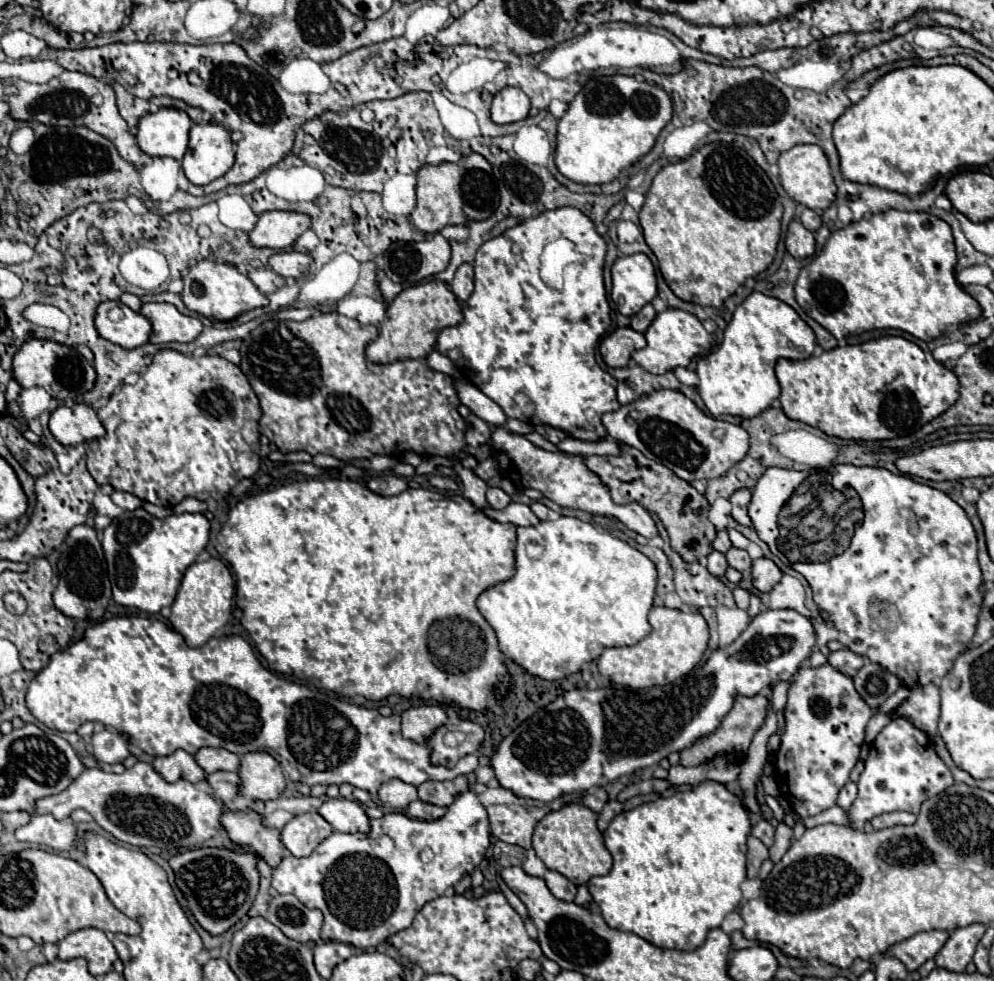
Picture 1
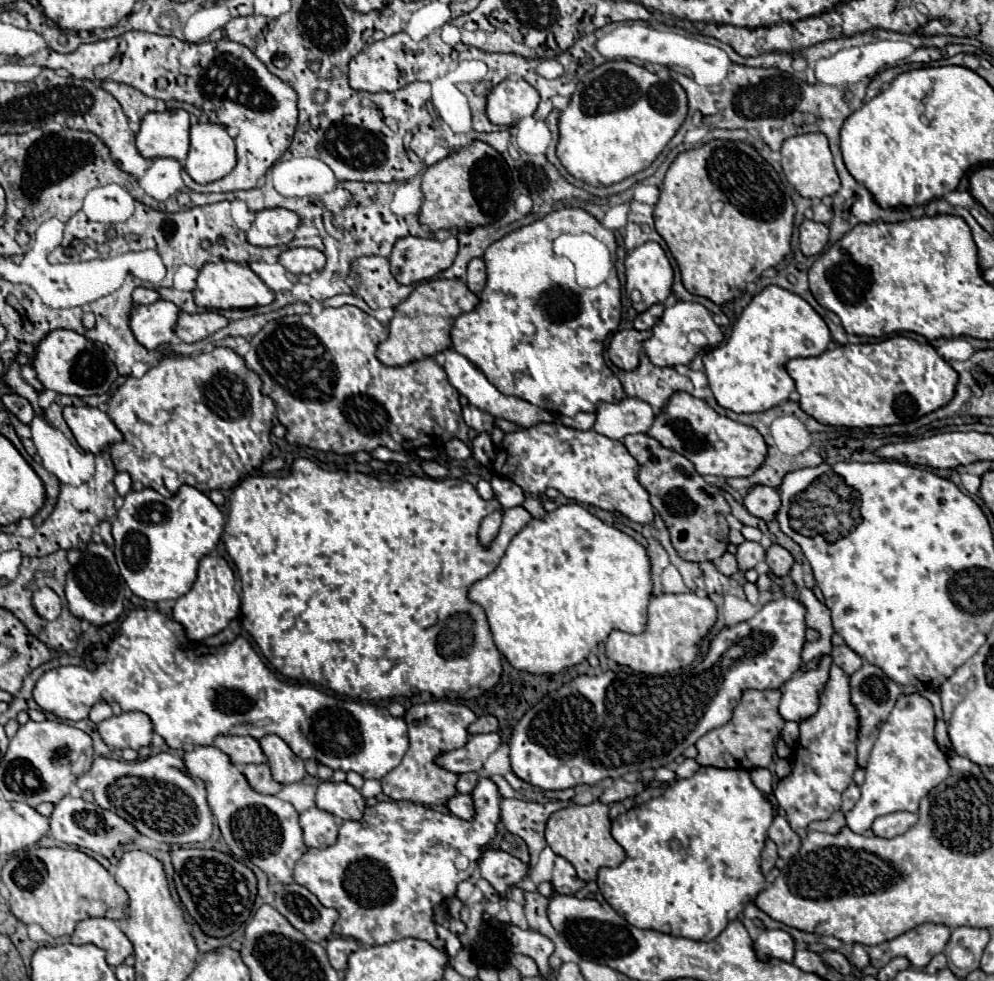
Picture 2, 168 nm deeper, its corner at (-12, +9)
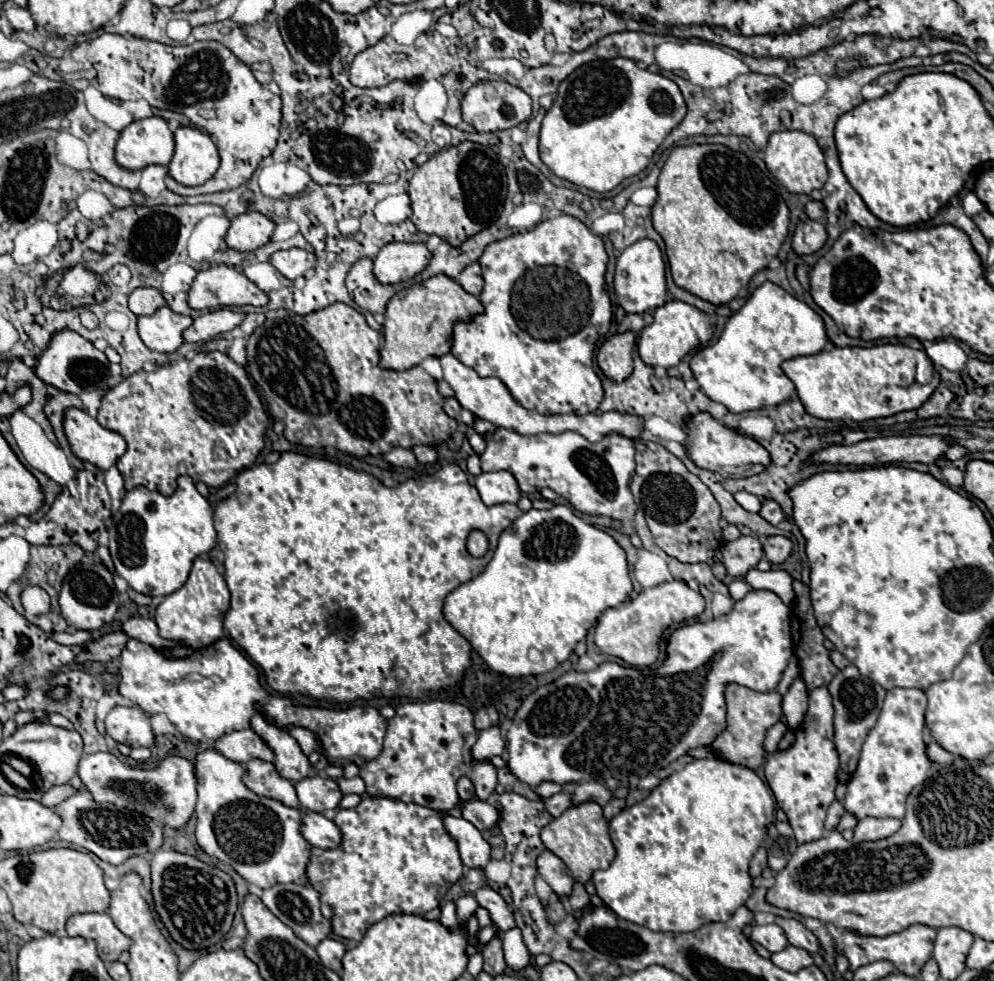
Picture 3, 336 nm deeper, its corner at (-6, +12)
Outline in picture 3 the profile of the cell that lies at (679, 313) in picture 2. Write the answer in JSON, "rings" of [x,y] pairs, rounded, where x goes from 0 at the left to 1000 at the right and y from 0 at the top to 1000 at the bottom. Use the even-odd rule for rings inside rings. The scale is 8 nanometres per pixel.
{"rings":[[[675,306],[667,312],[663,312],[659,316],[657,330],[653,330],[645,336],[645,343],[641,347],[641,357],[649,371],[675,375],[675,373],[681,373],[695,357],[711,351],[715,340],[717,340],[717,336],[715,336],[715,330],[711,328],[709,318],[705,318],[703,314],[699,314],[695,310]]]}

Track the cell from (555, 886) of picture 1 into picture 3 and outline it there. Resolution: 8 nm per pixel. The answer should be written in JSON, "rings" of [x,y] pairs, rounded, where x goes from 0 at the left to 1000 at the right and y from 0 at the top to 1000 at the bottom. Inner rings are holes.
{"rings":[[[548,866],[540,875],[540,887],[548,895],[548,899],[558,907],[558,911],[574,911],[576,895],[572,893],[572,887],[566,881],[566,877],[562,877],[556,869]]]}

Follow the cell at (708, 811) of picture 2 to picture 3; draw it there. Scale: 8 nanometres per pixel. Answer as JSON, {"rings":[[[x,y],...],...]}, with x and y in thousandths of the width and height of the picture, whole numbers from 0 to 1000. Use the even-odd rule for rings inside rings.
{"rings":[[[709,773],[709,775],[697,775],[693,777],[687,785],[675,789],[673,793],[665,795],[665,799],[645,818],[641,818],[635,824],[629,824],[627,828],[623,828],[615,840],[613,840],[613,848],[615,848],[615,858],[621,866],[619,877],[615,879],[615,883],[611,887],[601,887],[597,891],[597,901],[601,907],[601,913],[627,938],[645,942],[653,948],[659,950],[697,950],[701,946],[705,946],[707,942],[717,942],[717,940],[731,940],[735,936],[735,932],[749,922],[749,917],[756,913],[758,909],[758,897],[754,893],[754,877],[758,875],[760,866],[766,862],[766,858],[770,856],[772,850],[772,842],[780,836],[780,818],[778,811],[774,807],[774,803],[768,799],[768,795],[754,783],[749,781],[741,781],[735,777],[729,777],[725,773]]]}

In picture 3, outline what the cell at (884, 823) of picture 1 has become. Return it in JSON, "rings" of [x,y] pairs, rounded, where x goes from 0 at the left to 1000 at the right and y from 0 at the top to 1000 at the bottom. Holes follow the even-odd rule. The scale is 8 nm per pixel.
{"rings":[[[868,834],[860,842],[858,858],[884,856],[900,850],[906,844],[906,836],[902,834]]]}

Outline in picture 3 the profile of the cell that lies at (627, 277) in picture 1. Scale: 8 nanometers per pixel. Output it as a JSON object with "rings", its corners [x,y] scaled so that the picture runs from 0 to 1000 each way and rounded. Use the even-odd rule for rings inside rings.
{"rings":[[[647,243],[627,255],[627,259],[621,263],[618,295],[624,312],[633,320],[645,320],[669,310],[669,304],[671,304],[669,265],[663,251],[657,245]]]}

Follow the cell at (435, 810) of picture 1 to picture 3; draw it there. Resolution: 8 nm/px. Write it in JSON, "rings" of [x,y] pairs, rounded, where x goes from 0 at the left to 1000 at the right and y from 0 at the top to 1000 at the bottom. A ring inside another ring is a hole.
{"rings":[[[474,813],[470,818],[464,818],[464,832],[486,848],[486,846],[492,846],[492,844],[496,844],[500,840],[502,826],[492,822],[490,818]]]}

